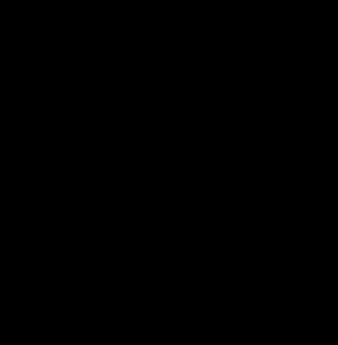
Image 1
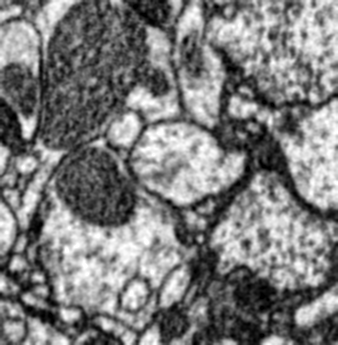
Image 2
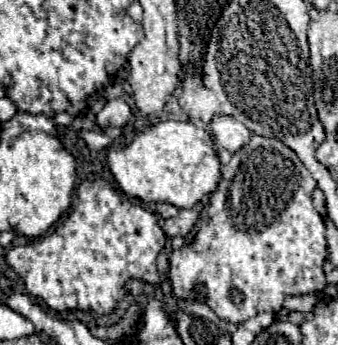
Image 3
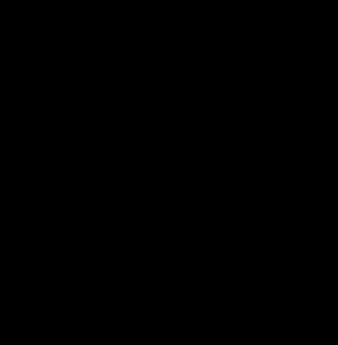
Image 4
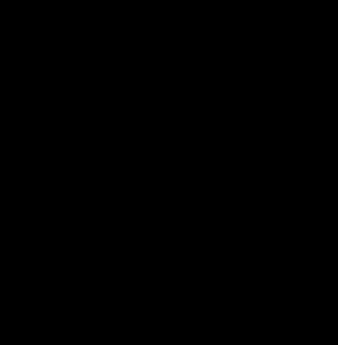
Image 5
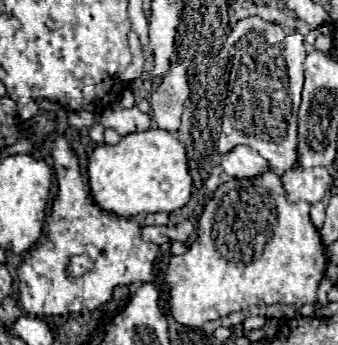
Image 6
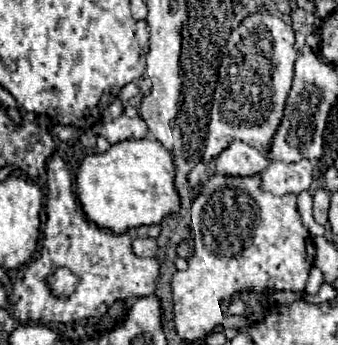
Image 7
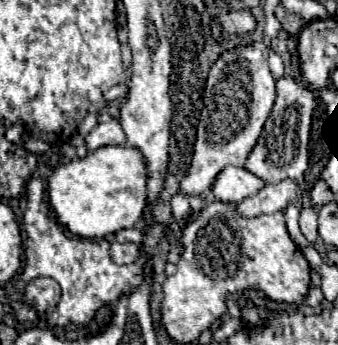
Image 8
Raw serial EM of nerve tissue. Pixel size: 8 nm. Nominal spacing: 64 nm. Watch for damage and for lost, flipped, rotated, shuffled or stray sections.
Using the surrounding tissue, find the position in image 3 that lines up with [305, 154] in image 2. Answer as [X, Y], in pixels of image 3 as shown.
[55, 169]

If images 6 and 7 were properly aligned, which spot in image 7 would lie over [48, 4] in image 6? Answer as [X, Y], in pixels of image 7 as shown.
[52, 14]

